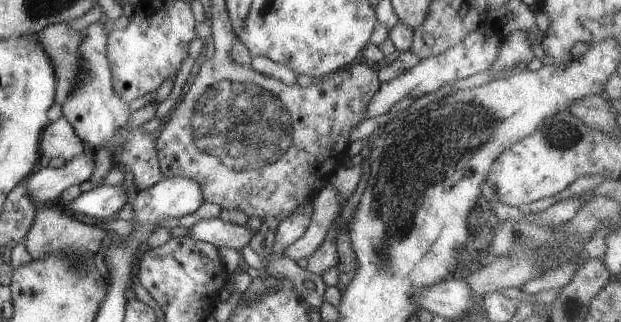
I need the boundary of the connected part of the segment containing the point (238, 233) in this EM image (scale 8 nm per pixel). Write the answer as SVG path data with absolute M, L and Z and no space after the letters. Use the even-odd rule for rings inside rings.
M218 217L210 220L199 220L194 226L189 226L187 232L193 241L211 244L214 248L229 248L242 252L250 238L257 230L253 222L243 226L223 222Z

